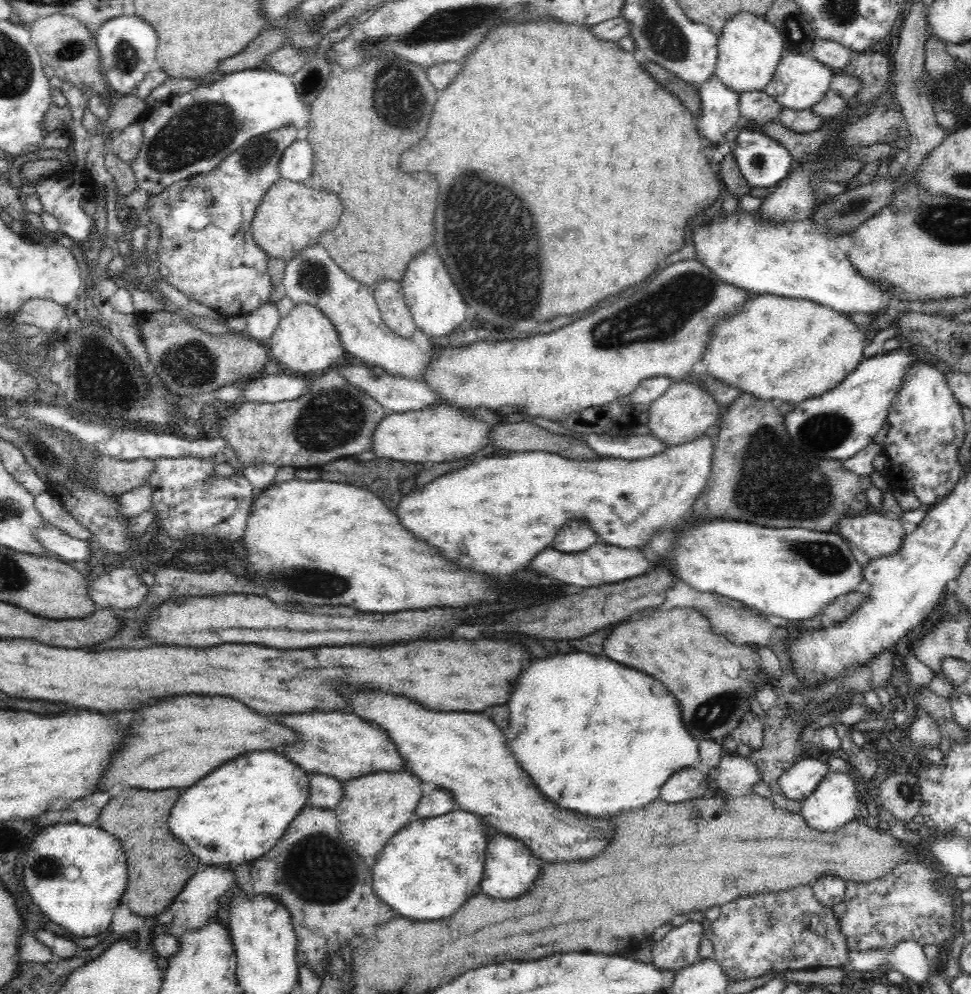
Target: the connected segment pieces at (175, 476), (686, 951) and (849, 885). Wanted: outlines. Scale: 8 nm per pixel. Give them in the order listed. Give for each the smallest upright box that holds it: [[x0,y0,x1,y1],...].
[[147,456,256,546],[651,920,705,971],[840,859,954,951]]

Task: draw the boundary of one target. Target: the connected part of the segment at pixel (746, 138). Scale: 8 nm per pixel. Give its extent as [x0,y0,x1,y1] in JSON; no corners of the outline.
[732,130,793,188]

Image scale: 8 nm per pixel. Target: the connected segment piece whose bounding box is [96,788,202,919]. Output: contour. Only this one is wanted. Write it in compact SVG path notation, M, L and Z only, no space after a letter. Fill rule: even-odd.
M124 790L114 796L98 815L96 825L120 841L128 858L126 890L119 904L126 905L132 914L143 919L156 918L172 904L176 894L188 879L201 868L198 857L182 844L168 826L172 806L178 800L178 790Z

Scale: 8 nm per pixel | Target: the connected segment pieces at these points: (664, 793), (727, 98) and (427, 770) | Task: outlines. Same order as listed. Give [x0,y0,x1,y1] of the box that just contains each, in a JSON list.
[[659,765,709,804],[698,76,742,147],[346,690,612,864]]

